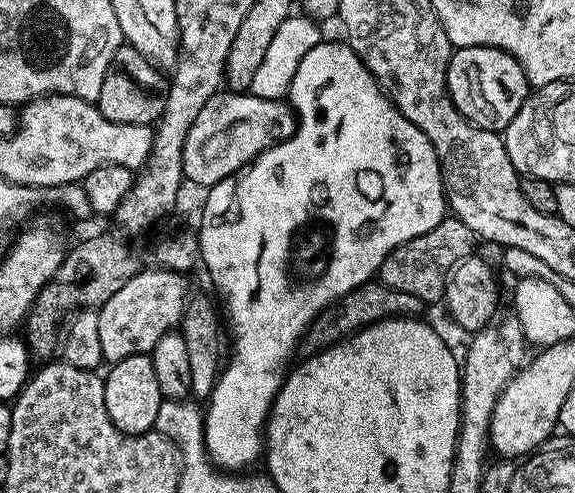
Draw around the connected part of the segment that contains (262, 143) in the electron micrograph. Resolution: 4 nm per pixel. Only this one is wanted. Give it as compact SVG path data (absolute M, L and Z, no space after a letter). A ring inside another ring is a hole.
M219 92L200 108L188 140L184 140L182 173L187 183L195 182L201 188L215 186L220 180L249 166L270 146L287 142L298 126L294 107L289 101L264 100L249 92Z

